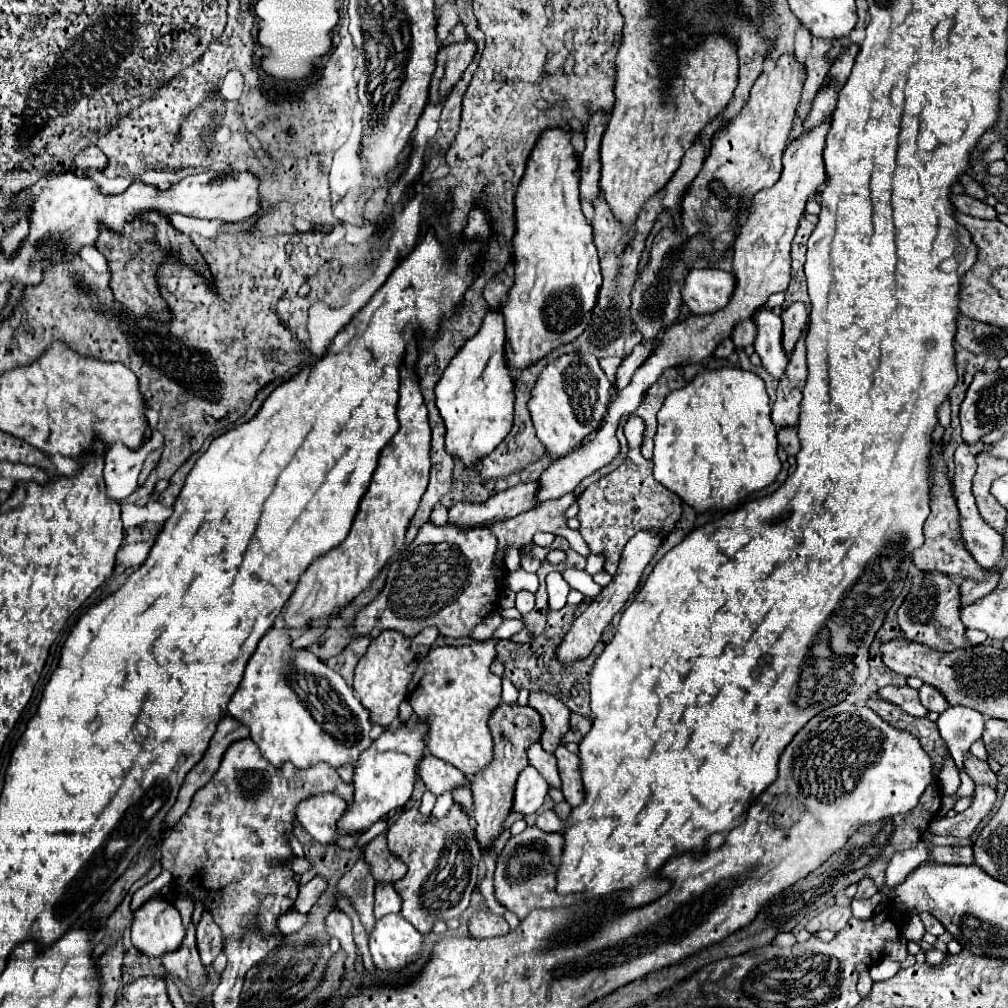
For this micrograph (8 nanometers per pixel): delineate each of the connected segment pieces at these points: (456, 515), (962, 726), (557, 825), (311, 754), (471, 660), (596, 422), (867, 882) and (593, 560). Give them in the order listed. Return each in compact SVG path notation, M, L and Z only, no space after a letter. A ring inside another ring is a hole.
M538 482L516 484L514 488L494 494L482 504L456 502L450 508L448 516L450 522L456 524L460 530L470 530L472 526L488 526L534 508L532 504L536 502L534 500L536 490L538 490Z
M950 706L938 716L936 724L950 756L956 760L960 773L963 768L964 750L970 750L970 746L982 738L984 716L974 708Z
M544 810L544 812L538 816L536 826L538 826L540 830L544 830L544 832L558 832L558 830L562 830L564 824L562 824L562 820L556 816L554 810Z
M278 628L266 632L250 662L246 664L244 678L228 704L228 714L240 718L240 722L250 728L250 738L258 744L262 756L276 768L282 768L286 762L292 762L300 770L312 768L320 762L326 762L332 768L348 764L354 766L360 754L368 750L372 742L370 714L358 702L354 690L346 684L346 680L324 662L320 662L314 654L310 654L306 648L292 650L288 632Z
M504 620L492 640L474 642L468 646L438 646L420 662L408 686L408 702L418 718L426 718L430 732L426 748L432 756L456 766L460 772L474 776L492 762L492 734L488 726L490 712L502 702L502 678L490 674L490 664L496 658L494 644L500 638L510 638L522 630L520 620Z
M564 354L538 376L528 402L536 434L548 454L568 456L600 430L610 404L610 382L594 354Z
M864 876L864 878L858 882L858 892L856 892L858 898L870 898L870 896L874 896L876 892L878 892L878 888L876 888L876 884L874 884L874 880L872 880L870 876Z
M588 554L585 570L594 575L604 568L605 558L602 554Z

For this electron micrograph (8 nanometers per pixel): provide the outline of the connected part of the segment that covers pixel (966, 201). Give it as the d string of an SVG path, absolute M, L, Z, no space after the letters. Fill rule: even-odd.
M958 194L958 196L952 196L952 204L958 212L962 214L968 214L968 216L974 216L974 218L986 218L986 220L994 220L998 216L998 212L988 206L986 202L982 200L976 200L972 196L966 196L966 194Z

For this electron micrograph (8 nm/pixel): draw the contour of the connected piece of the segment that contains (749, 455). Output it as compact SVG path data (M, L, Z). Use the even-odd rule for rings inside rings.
M718 368L698 372L684 388L666 396L658 412L658 432L654 438L654 478L676 492L696 512L726 510L730 502L740 502L758 486L768 486L780 472L776 456L776 426L771 420L770 398L760 376L740 368Z

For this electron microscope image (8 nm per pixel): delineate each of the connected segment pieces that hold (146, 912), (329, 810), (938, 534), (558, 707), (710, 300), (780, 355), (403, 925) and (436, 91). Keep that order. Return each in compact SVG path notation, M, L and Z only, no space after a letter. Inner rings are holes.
M154 896L134 914L132 944L150 958L176 952L184 934L180 914L170 900Z
M318 794L308 800L302 800L296 810L296 820L306 828L306 832L324 846L334 846L334 838L338 836L338 820L344 816L348 804L338 794Z
M940 446L932 448L932 512L924 522L924 538L926 542L914 552L914 564L920 570L938 570L958 578L976 578L976 582L984 582L988 578L988 570L980 568L978 562L968 554L964 542L960 542L960 524L958 524L958 510L956 500L950 492L950 482L946 480L946 464L940 456Z
M530 692L528 704L534 710L538 710L544 720L544 732L540 740L542 748L548 754L554 754L556 748L562 744L562 736L568 732L570 710L560 700L556 700L546 692Z
M692 268L684 282L684 304L694 314L714 314L722 310L736 288L732 272L718 268Z
M758 308L752 316L758 326L758 336L754 340L754 348L762 360L762 368L776 380L782 380L788 366L788 352L784 350L782 338L782 320L770 310Z
M388 914L376 922L370 938L370 952L376 968L404 970L420 958L422 934L400 914Z
M472 40L440 48L436 56L438 60L436 72L432 76L432 86L430 86L432 104L438 104L448 96L448 92L456 86L456 82L462 78L464 70L472 62L474 52L476 52L476 44Z

